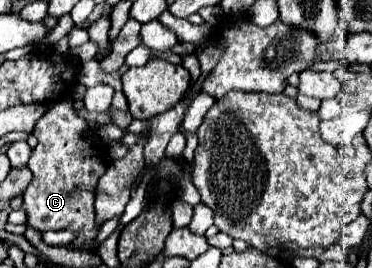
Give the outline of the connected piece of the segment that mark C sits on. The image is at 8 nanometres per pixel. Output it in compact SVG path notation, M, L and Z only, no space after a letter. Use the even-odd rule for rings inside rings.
M61 101L51 107L35 125L33 135L39 139L39 145L33 149L27 167L33 173L29 187L23 193L23 207L27 211L27 225L37 231L49 229L69 229L77 235L73 241L81 245L85 241L95 239L95 187L99 177L107 169L107 157L101 149L95 149L87 139L87 123L85 119L77 117L73 111L71 101ZM81 185L81 189L77 189Z

